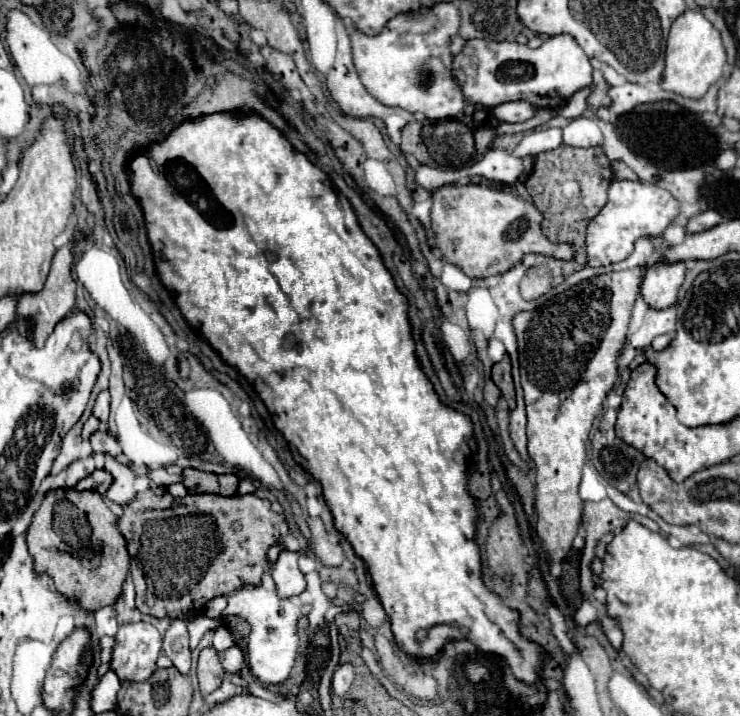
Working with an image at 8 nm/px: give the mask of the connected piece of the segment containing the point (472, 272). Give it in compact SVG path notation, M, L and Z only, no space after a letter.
M444 185L432 195L432 231L442 259L456 265L472 279L506 273L526 253L542 253L556 259L572 259L572 247L550 243L542 229L542 213L520 197L486 185Z

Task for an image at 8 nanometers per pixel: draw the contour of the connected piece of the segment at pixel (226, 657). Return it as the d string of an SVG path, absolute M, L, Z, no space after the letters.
M230 647L226 651L220 651L220 661L222 661L222 667L228 671L228 673L236 673L242 669L242 663L244 663L244 653L240 647Z

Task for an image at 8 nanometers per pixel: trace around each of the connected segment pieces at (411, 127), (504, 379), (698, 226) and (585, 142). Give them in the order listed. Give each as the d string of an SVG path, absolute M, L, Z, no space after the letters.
M410 121L404 129L402 129L402 143L400 143L400 149L402 153L412 153L420 163L424 165L434 165L434 161L430 159L428 155L428 149L426 145L422 143L422 137L420 137L420 131L422 131L422 123L420 121Z
M504 355L502 361L494 363L492 381L500 389L502 397L508 401L508 407L514 409L514 405L516 405L514 403L514 381L512 381L512 375L510 375L510 359L508 359L508 355Z
M708 209L708 211L704 211L704 213L696 215L696 217L692 217L692 219L688 221L688 225L686 225L686 231L688 231L688 233L700 233L700 231L712 229L714 225L722 223L722 219L724 219L724 217L722 217L718 211Z
M578 117L562 131L562 141L570 147L594 147L602 145L602 133L592 119Z

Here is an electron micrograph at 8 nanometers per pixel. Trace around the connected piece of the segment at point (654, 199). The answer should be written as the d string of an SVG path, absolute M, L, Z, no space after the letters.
M612 181L608 191L608 203L590 221L586 231L586 257L588 267L612 265L626 259L634 251L634 243L640 237L658 237L678 217L680 203L666 189L654 183L640 181Z

